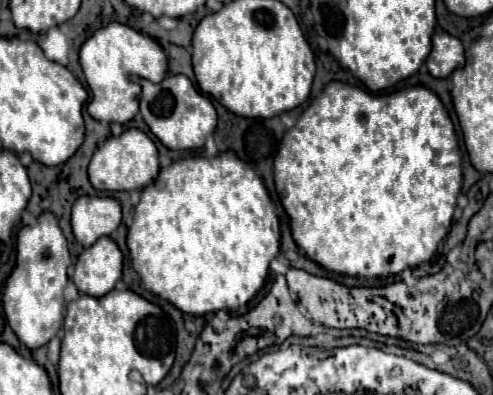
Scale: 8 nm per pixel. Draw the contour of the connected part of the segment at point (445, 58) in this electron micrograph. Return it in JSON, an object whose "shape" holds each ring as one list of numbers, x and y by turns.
{"shape":[[438,32,432,36,432,52,426,60,432,76,448,78,456,68,462,68,464,62,464,46,458,38,446,32]]}

